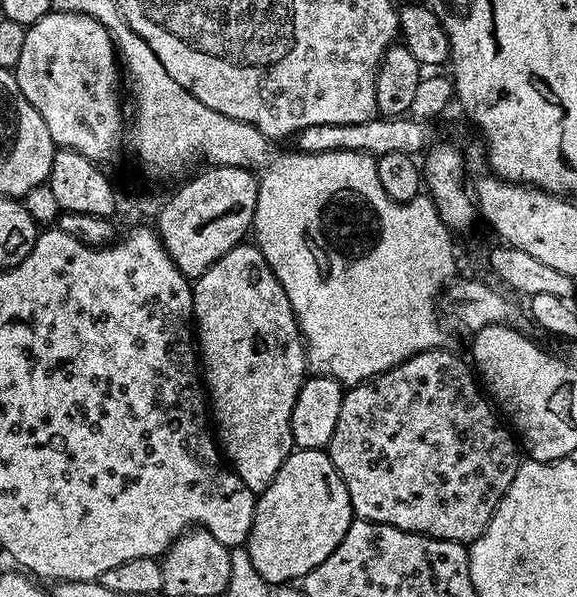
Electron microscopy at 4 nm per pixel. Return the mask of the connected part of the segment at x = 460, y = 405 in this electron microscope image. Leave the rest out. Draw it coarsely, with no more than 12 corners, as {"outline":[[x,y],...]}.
{"outline":[[426,349],[343,392],[355,518],[469,543],[520,445]]}

